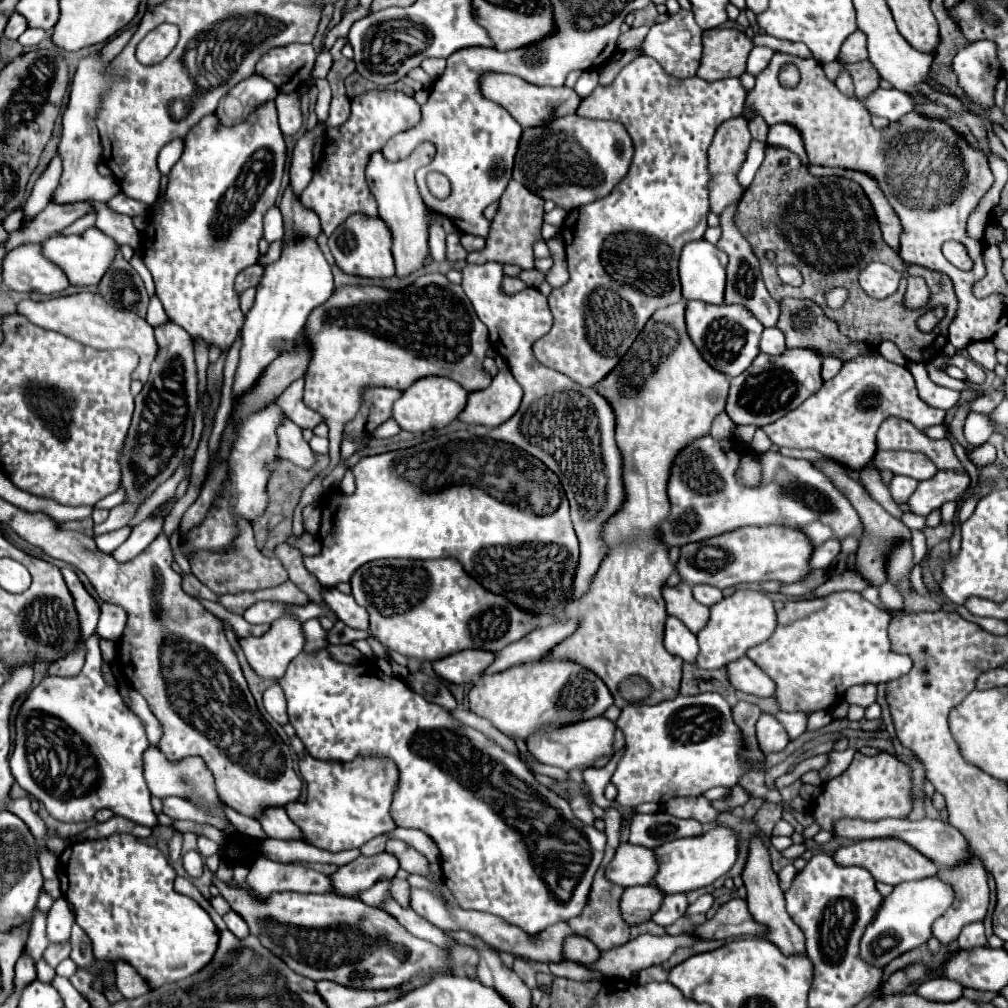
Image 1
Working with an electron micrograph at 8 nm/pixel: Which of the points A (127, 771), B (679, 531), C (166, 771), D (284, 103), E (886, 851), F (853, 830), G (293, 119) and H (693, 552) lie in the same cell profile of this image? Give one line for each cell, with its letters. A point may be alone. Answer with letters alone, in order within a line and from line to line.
A
B
C
D G
E
F
H

